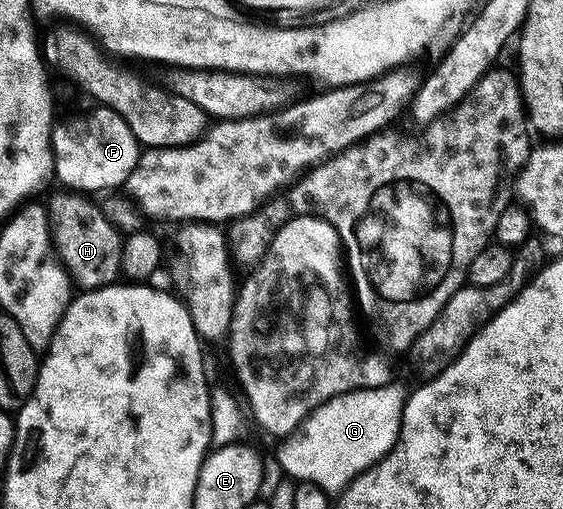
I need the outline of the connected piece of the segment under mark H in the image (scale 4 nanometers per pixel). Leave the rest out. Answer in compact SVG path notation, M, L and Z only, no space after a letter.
M62 192L46 202L52 249L69 278L81 291L113 285L121 277L122 236L106 220L103 209L80 192Z

